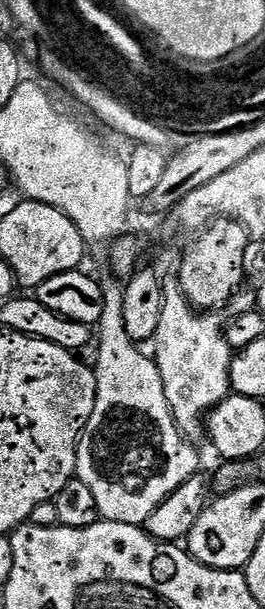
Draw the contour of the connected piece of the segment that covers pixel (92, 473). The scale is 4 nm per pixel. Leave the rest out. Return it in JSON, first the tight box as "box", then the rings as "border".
{"box":[75,277,199,526],"border":[[[115,277],[105,281],[101,281],[102,295],[104,296],[104,313],[101,316],[101,320],[97,325],[97,331],[100,332],[100,338],[96,340],[98,342],[98,356],[96,358],[96,364],[94,363],[94,371],[97,376],[97,394],[96,404],[93,406],[92,416],[89,417],[89,422],[82,431],[77,450],[77,468],[75,475],[81,480],[82,483],[87,484],[88,488],[92,491],[92,496],[96,499],[96,506],[98,515],[103,521],[114,523],[127,523],[129,526],[145,525],[145,522],[150,515],[171,495],[176,492],[182,484],[188,479],[199,473],[198,469],[198,454],[193,450],[191,443],[187,439],[182,437],[182,433],[178,431],[178,426],[174,423],[174,417],[171,414],[171,409],[168,408],[167,396],[164,393],[163,380],[160,379],[159,368],[153,362],[153,359],[146,353],[142,354],[141,350],[135,343],[133,343],[124,330],[124,318],[123,310],[124,306],[110,306],[110,294],[118,294],[118,302],[124,302],[125,287],[123,283]]]}

